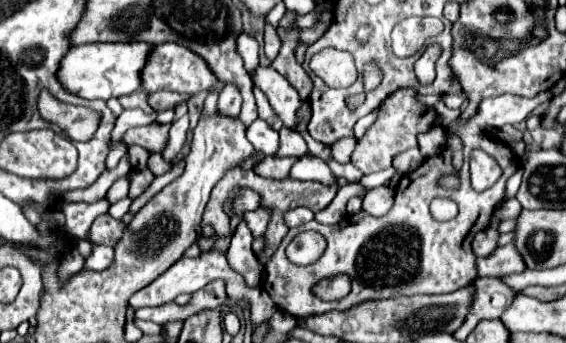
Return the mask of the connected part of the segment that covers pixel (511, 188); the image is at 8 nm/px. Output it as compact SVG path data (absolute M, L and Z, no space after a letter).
M519 166L518 170L512 175L506 184L506 199L514 198L522 182L523 169Z

